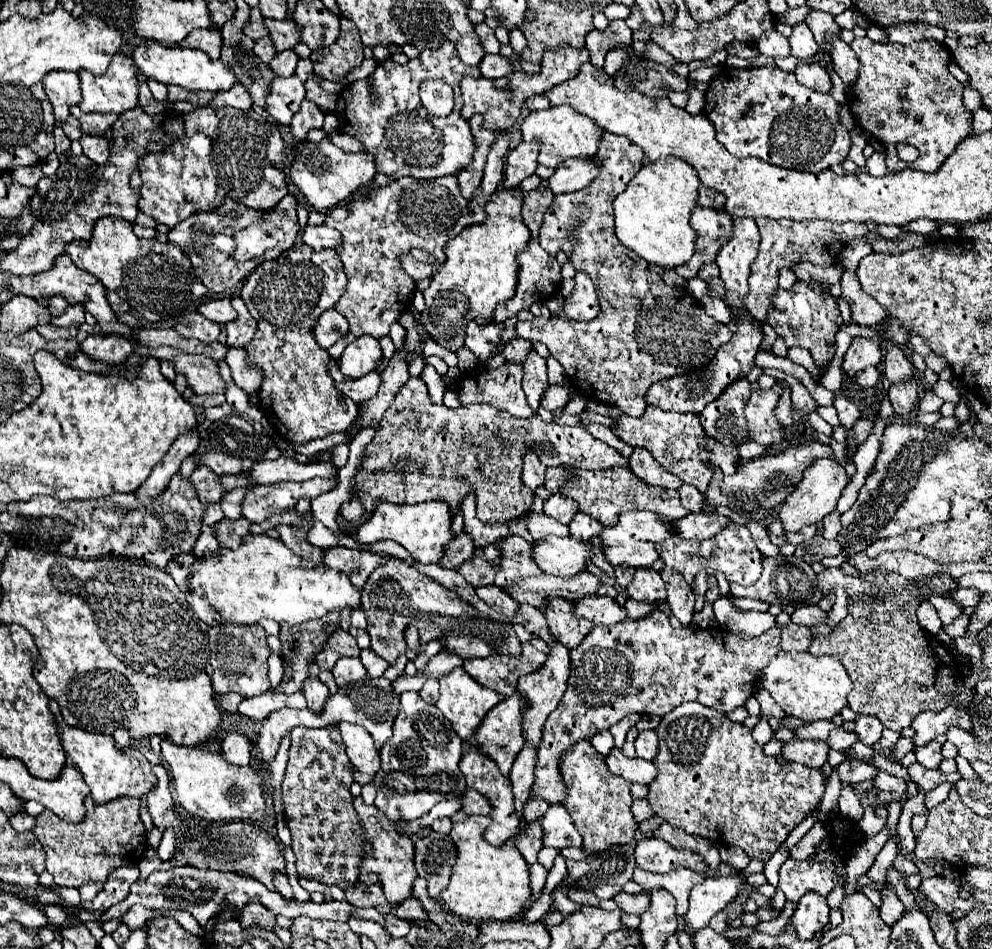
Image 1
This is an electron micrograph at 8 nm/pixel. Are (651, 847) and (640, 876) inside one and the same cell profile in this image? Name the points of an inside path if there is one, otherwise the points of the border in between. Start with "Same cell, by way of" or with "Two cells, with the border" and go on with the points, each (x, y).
Two cells, with the border (637, 867), (655, 873), (666, 873), (675, 869), (689, 868), (690, 870), (704, 873), (707, 877)

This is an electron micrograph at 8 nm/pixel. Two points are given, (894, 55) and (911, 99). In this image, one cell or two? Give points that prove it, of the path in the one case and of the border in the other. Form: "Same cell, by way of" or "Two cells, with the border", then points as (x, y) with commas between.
Same cell, by way of (896, 68), (918, 84)

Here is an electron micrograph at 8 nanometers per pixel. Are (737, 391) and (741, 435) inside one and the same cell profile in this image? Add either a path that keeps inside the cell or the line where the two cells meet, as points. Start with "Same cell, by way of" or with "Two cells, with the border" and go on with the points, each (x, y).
Same cell, by way of (724, 411)

